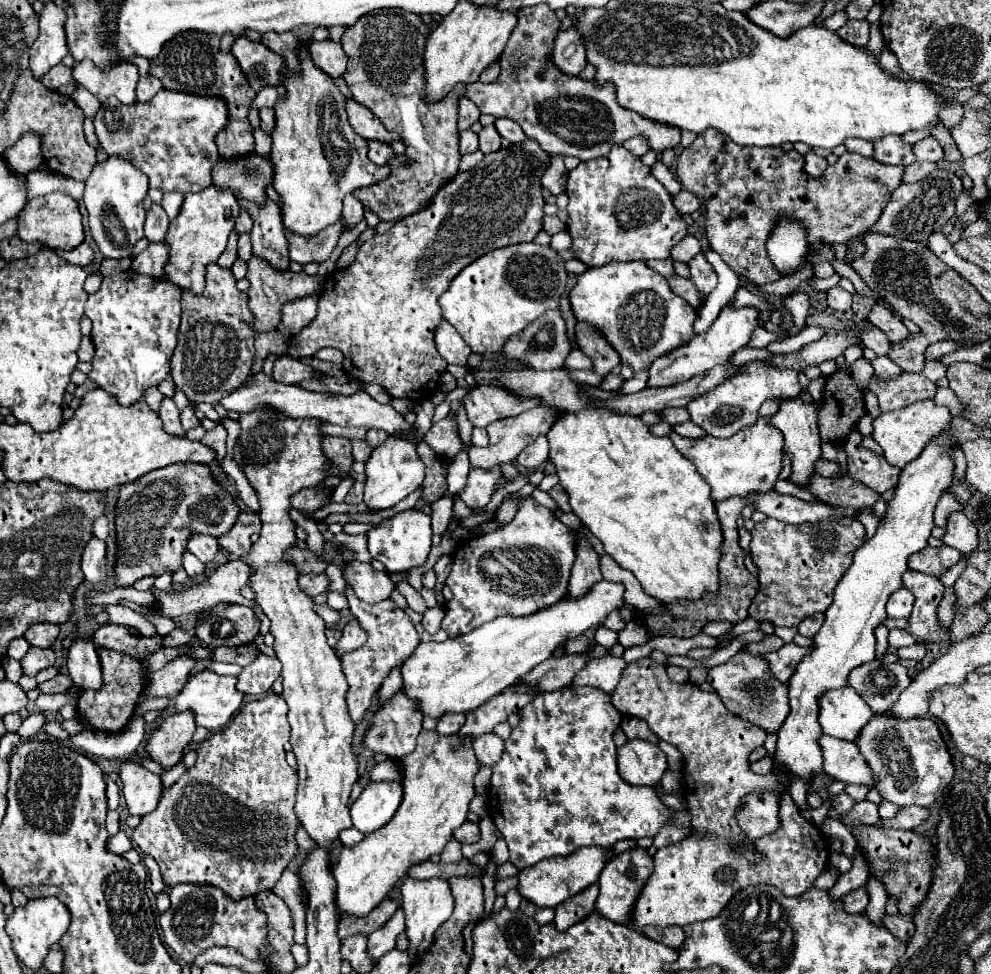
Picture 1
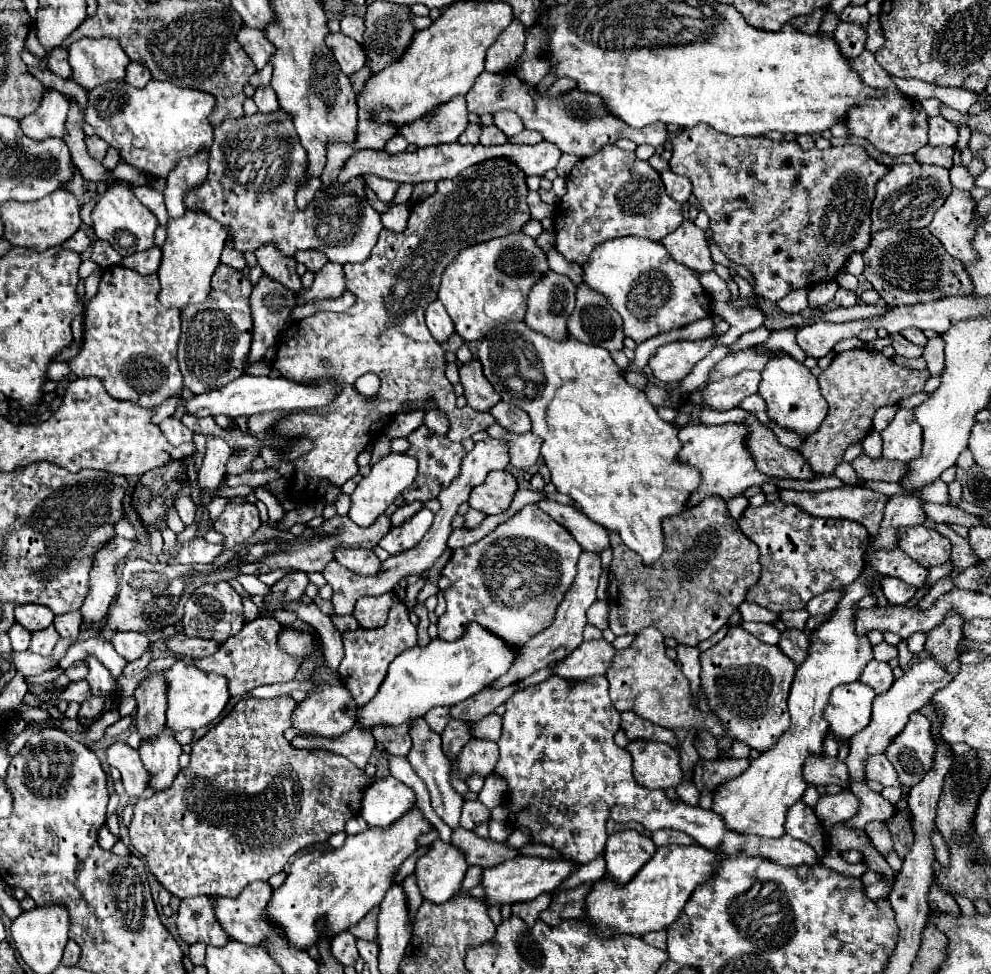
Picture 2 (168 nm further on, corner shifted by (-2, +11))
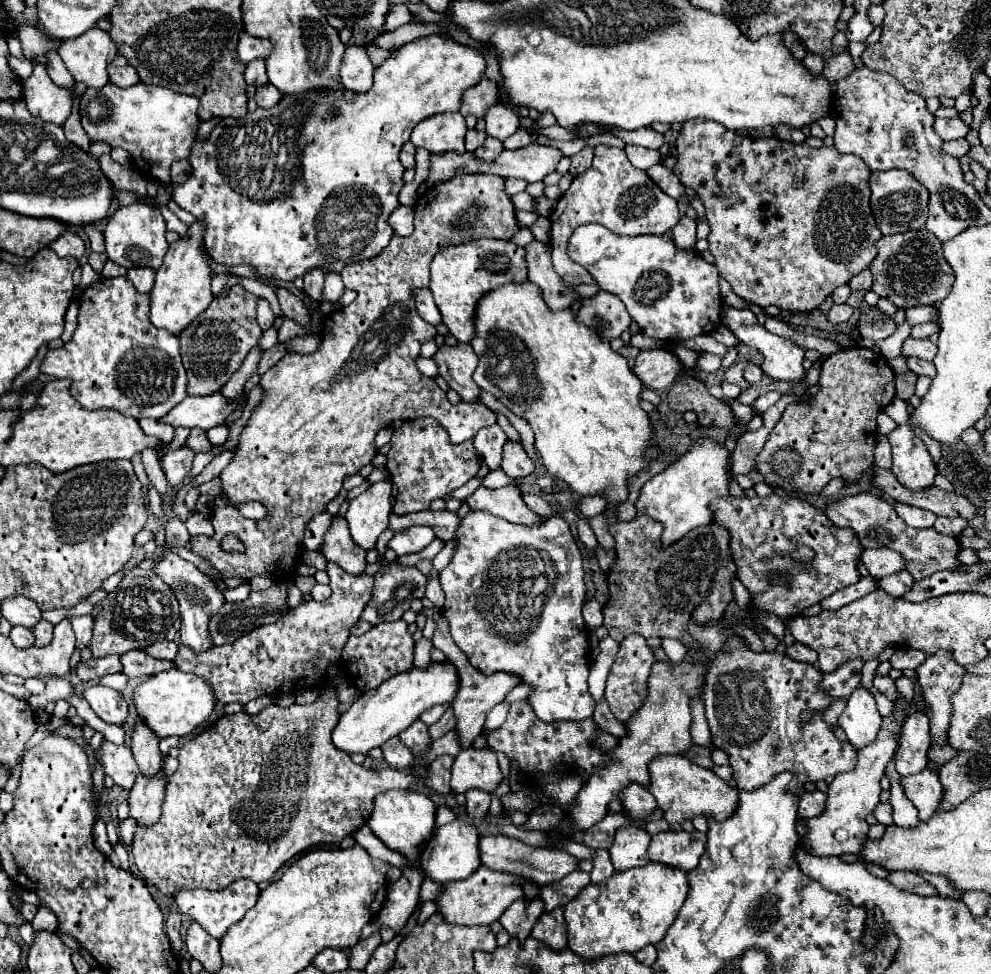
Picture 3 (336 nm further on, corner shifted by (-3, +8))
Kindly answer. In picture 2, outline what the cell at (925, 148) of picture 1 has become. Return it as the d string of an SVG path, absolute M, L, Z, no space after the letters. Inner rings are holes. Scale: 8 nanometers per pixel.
M935 115L927 119L929 123L929 143L939 147L955 147L957 145L957 127L951 125L943 115Z

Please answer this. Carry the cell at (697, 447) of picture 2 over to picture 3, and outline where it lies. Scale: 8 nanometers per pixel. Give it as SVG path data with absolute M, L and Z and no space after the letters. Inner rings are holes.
M700 438L688 454L684 454L678 462L670 464L664 472L656 474L642 486L640 498L636 500L636 510L664 526L662 532L664 548L684 538L690 530L712 522L712 512L708 510L708 502L722 494L728 494L726 466L728 466L728 450L710 438Z

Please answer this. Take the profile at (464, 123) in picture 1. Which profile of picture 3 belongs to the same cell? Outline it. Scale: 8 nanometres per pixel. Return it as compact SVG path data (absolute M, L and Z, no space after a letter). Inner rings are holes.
M448 112L430 116L424 122L420 122L414 128L410 142L434 154L444 154L444 152L462 154L466 150L464 136L466 136L464 116L460 112Z

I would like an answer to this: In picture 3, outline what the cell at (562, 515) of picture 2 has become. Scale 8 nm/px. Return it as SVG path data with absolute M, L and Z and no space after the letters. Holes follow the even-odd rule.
M522 492L522 498L524 498L526 506L528 506L532 512L540 514L542 518L554 516L554 510L550 508L550 504L548 504L544 498L540 498L540 496L536 496L536 494L528 494L528 492Z

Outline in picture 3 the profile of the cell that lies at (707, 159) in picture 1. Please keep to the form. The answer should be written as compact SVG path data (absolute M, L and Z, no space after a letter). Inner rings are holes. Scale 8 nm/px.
M688 120L682 126L682 132L674 146L678 152L678 162L674 166L674 174L678 176L678 180L684 186L692 188L706 206L706 218L710 222L710 234L708 234L710 248L708 250L714 256L714 266L718 268L720 276L724 280L728 280L734 294L738 294L746 302L752 302L760 308L778 306L780 310L810 312L810 310L818 308L826 298L830 298L838 286L848 284L856 274L860 274L862 270L866 270L872 264L872 260L876 256L876 242L882 234L880 234L880 230L874 222L872 210L870 210L870 188L868 188L870 168L864 164L864 160L860 160L860 156L840 154L840 152L836 152L834 146L810 148L808 144L784 142L780 138L750 138L750 136L742 136L738 132L728 132L728 128L724 128L722 124L716 124L712 120Z

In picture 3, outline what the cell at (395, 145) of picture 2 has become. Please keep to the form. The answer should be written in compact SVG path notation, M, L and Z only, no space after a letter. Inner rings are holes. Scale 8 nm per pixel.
M406 142L402 152L400 152L400 160L404 164L404 168L414 168L414 152L416 152L416 146L412 142Z

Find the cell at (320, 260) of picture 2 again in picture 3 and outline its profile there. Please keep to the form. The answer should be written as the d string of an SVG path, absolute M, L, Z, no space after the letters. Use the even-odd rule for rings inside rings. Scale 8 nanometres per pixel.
M312 270L310 274L304 276L304 292L310 298L316 298L316 302L320 302L322 298L322 286L324 286L324 276L320 270Z

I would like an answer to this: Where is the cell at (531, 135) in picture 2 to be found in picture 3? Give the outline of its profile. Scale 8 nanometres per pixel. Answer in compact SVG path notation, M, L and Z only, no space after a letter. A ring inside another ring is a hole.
M586 146L580 152L570 157L571 166L569 172L576 176L587 170L594 157L594 147ZM581 170L581 172L579 172Z

